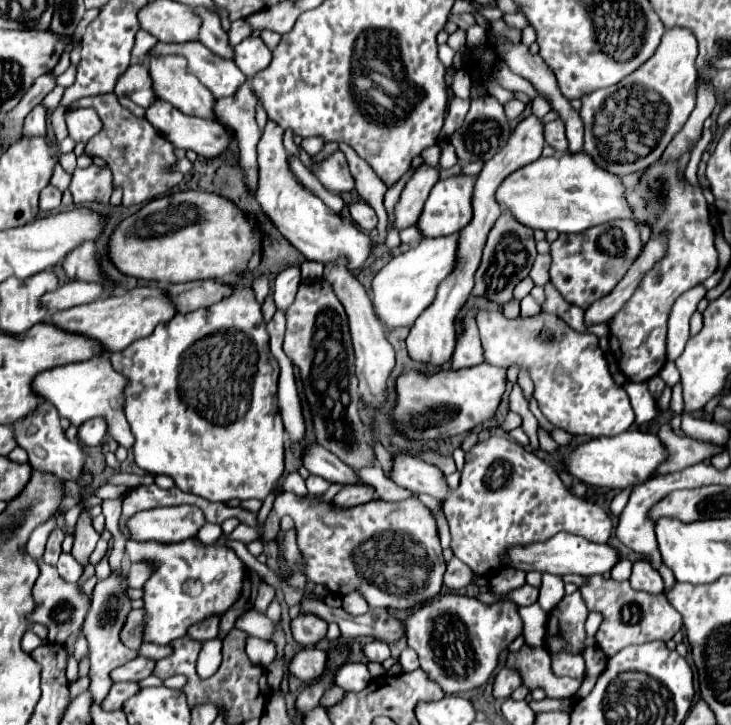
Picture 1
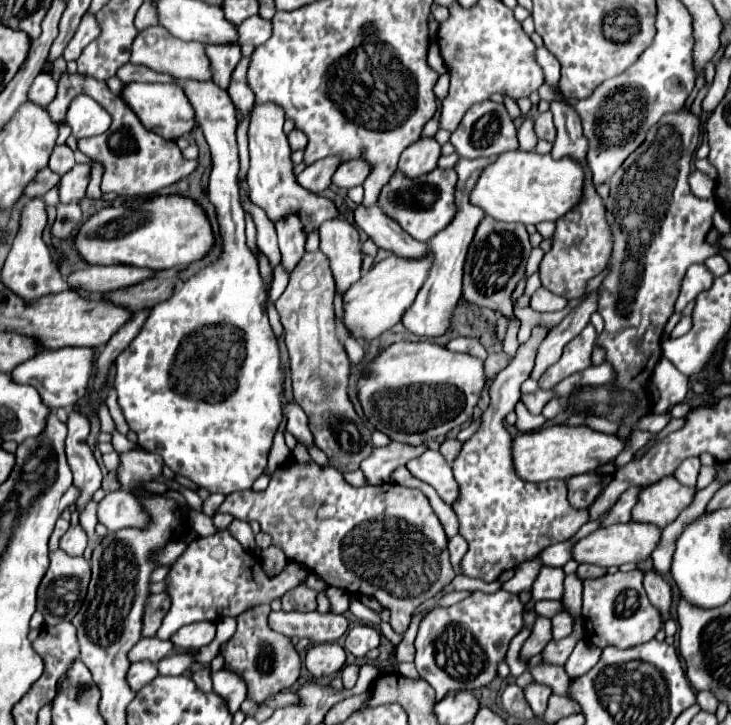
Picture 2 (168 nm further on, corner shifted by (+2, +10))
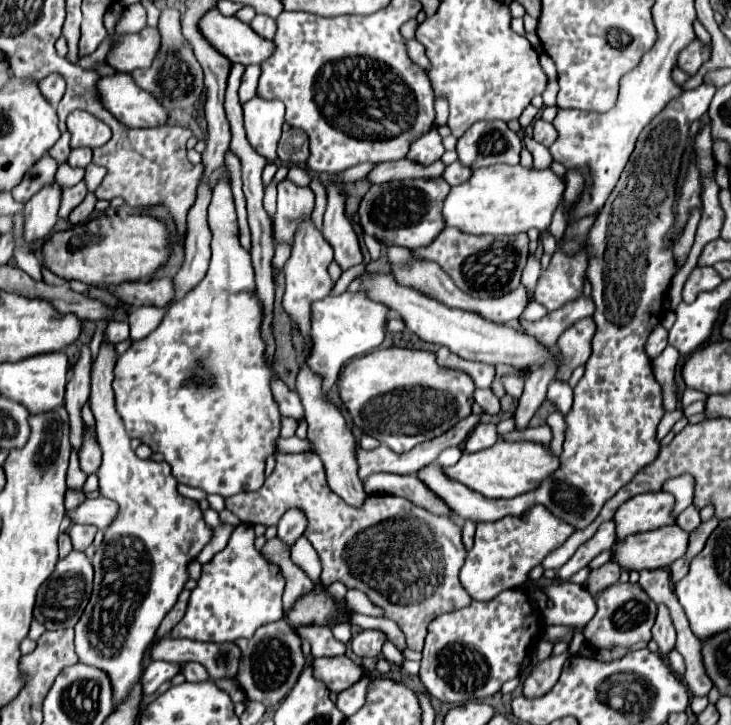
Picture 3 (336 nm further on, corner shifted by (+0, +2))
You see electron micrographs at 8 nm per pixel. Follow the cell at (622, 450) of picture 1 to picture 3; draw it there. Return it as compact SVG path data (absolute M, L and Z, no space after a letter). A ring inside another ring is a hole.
M499 440L491 448L485 448L475 454L463 454L455 466L443 468L443 472L473 492L483 494L485 498L515 498L519 494L535 490L547 476L559 468L559 458L551 456L547 446L535 442L507 442Z

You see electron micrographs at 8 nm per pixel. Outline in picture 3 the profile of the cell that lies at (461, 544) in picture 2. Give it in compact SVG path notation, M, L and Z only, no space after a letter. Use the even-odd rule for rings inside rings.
M465 520L465 522L463 522L463 544L465 544L467 550L471 550L471 546L473 546L475 526L477 526L477 522L473 522L473 520Z

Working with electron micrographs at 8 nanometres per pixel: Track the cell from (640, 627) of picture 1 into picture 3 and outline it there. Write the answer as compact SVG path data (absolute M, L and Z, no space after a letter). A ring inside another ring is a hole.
M613 584L603 590L597 598L597 614L589 620L589 630L585 626L585 640L597 648L631 648L639 642L651 640L651 628L657 616L657 604L647 596L639 584Z

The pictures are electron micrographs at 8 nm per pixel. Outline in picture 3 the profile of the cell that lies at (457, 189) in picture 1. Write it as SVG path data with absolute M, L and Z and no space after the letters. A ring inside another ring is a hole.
M411 178L385 184L373 184L361 200L359 224L365 234L377 238L387 246L403 246L409 250L421 248L437 238L445 228L441 218L443 200L449 194L449 184L443 178Z

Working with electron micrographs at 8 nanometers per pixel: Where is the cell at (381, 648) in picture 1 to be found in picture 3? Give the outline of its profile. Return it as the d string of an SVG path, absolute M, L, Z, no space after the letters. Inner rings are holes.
M363 630L351 640L351 646L359 658L375 658L381 654L385 638L381 630Z

